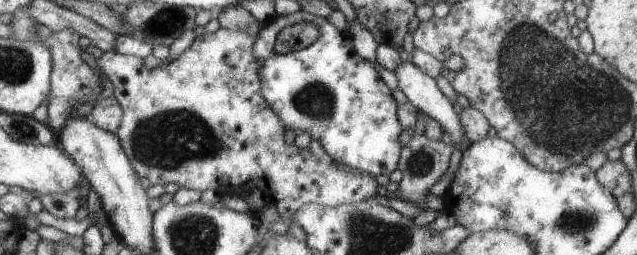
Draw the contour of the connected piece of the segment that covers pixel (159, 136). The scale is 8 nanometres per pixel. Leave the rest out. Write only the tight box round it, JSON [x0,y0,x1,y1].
[95,21,378,235]

